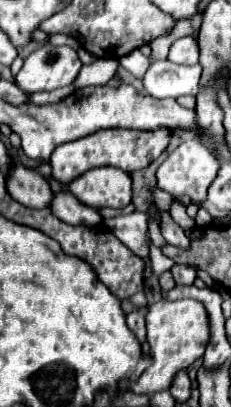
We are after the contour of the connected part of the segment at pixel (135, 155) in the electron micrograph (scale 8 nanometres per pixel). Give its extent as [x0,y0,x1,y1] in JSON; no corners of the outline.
[50,128,170,184]

